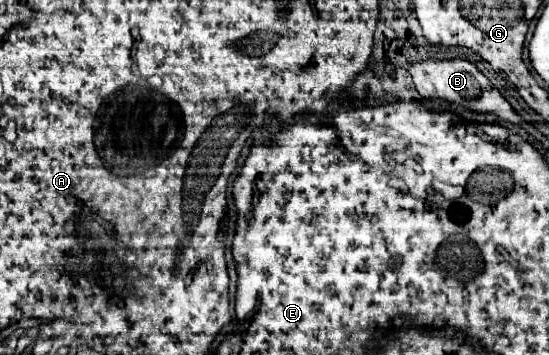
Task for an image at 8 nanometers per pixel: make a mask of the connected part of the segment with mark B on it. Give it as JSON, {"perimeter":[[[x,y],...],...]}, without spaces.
{"perimeter":[[[428,58],[428,60],[422,60],[418,64],[412,64],[408,68],[408,72],[412,74],[414,78],[414,84],[418,88],[418,92],[424,96],[424,98],[440,98],[440,100],[446,100],[446,102],[454,102],[454,104],[462,104],[474,112],[490,112],[502,120],[508,120],[512,124],[518,124],[526,130],[530,130],[532,126],[528,122],[524,122],[516,112],[514,108],[508,104],[508,100],[490,84],[490,80],[468,60],[460,60],[460,58],[454,58],[454,60],[434,60],[434,58]]]}

